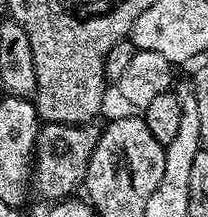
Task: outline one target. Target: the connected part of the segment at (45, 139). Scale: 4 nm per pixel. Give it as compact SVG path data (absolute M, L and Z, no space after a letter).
M96 122L83 123L80 127L75 125L59 125L58 123L45 123L37 132L37 150L31 168L31 187L34 192L38 191L43 198L48 201L60 201L70 198L74 194L73 191L82 186L85 182L85 174L87 173L87 165L91 153L95 153L95 145L99 141L102 128Z

